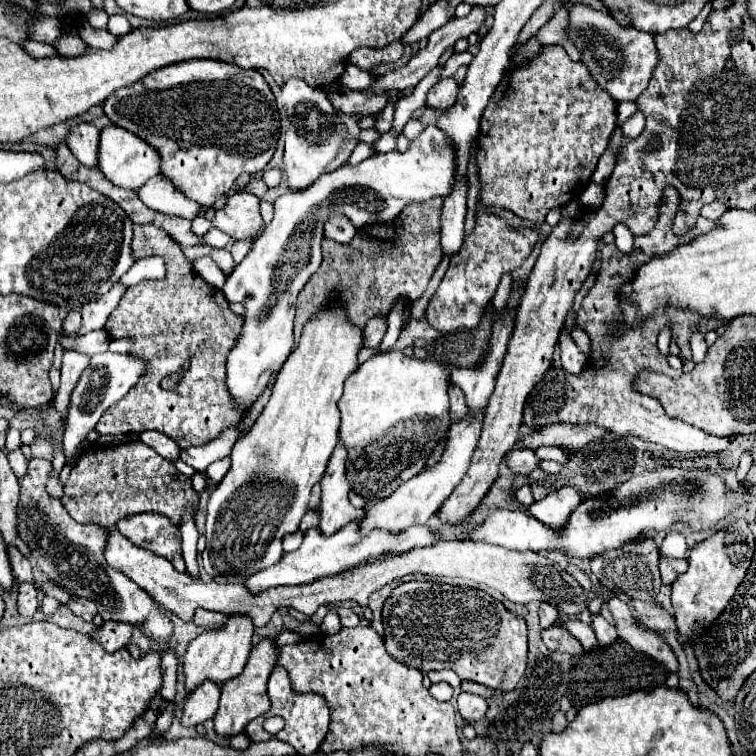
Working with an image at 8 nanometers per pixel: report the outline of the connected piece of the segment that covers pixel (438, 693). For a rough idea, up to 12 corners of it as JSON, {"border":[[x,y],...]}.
{"border":[[433,683],[429,691],[439,701],[451,701],[449,683]]}

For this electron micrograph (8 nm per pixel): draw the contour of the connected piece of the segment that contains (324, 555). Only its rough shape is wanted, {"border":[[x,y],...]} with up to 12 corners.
{"border":[[351,521],[331,537],[317,527],[283,561],[249,579],[251,595],[339,575],[383,551],[441,539],[427,527],[361,535]]}

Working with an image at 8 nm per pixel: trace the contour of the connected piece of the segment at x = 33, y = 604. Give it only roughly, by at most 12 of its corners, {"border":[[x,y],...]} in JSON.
{"border":[[19,585],[17,611],[31,617],[37,611],[37,589]]}

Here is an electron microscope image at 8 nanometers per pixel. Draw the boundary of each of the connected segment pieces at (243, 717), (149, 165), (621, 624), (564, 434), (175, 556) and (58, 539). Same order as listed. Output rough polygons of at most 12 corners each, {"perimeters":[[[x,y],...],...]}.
{"perimeters":[[[273,639],[221,687],[215,733],[235,737],[269,711]],[[115,125],[101,129],[97,165],[137,191],[159,175],[157,151]],[[621,599],[609,601],[617,633],[635,651],[679,671],[663,635],[635,625]],[[547,425],[525,439],[529,449],[583,449],[609,433],[599,425]],[[157,513],[121,517],[115,527],[133,545],[185,573],[181,533]],[[51,463],[21,479],[19,535],[49,581],[103,621],[167,643],[173,623],[109,569],[105,527],[77,523],[45,491]]]}

